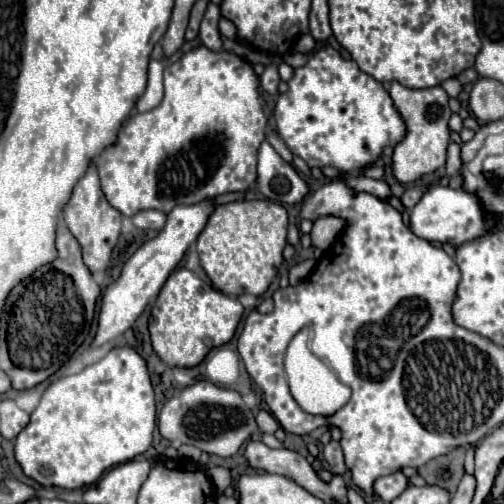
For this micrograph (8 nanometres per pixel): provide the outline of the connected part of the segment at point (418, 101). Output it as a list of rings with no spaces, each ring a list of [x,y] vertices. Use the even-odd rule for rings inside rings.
[[[392,82],[390,86],[390,98],[394,102],[394,108],[402,116],[406,124],[406,136],[394,146],[392,154],[392,174],[400,184],[410,184],[420,180],[426,174],[436,172],[446,164],[446,146],[450,140],[450,106],[448,106],[448,96],[440,86],[434,88],[424,88],[424,90],[414,90],[406,88],[398,82]]]

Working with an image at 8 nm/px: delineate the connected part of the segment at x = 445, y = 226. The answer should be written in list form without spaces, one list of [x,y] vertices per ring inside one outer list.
[[[434,186],[410,210],[408,228],[418,238],[424,238],[428,242],[440,242],[440,244],[448,242],[452,246],[460,246],[462,242],[468,242],[468,240],[484,234],[490,226],[494,226],[494,218],[486,216],[480,210],[480,204],[474,194],[468,194],[464,190],[452,190],[448,186]]]

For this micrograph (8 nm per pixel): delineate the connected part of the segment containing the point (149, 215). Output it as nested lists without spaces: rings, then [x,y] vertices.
[[[144,210],[132,218],[136,228],[142,230],[162,230],[166,224],[166,214],[160,210]]]

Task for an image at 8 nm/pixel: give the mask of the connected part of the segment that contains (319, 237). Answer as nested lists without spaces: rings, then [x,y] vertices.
[[[320,216],[318,220],[314,220],[314,228],[310,232],[312,244],[320,250],[330,248],[342,234],[344,226],[346,226],[346,220],[342,220],[340,216]]]

